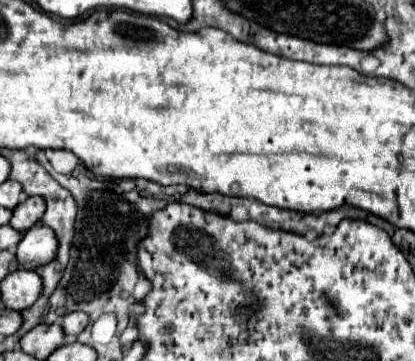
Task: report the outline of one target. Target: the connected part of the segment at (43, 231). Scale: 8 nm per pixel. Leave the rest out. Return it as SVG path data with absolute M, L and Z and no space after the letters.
M44 225L30 227L16 245L16 259L22 269L36 269L56 257L58 241L52 229Z

